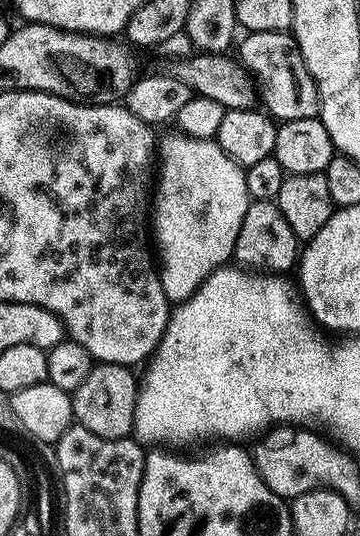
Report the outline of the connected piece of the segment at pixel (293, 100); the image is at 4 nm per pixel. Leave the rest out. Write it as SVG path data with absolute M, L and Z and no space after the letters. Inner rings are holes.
M249 32L244 37L245 39L241 42L239 62L248 71L252 81L255 83L259 102L260 100L262 102L260 105L278 123L318 117L317 85L313 83L311 72L303 60L301 49L297 46L292 33L259 32L254 34ZM259 93L261 93L261 98Z

